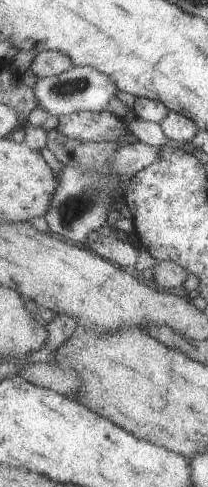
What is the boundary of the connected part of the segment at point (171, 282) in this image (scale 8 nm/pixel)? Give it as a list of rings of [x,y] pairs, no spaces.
[[[142,249],[141,259],[139,261],[139,269],[148,268],[153,273],[154,280],[158,287],[167,291],[181,293],[181,285],[185,283],[188,272],[170,260],[157,260],[147,249]]]

